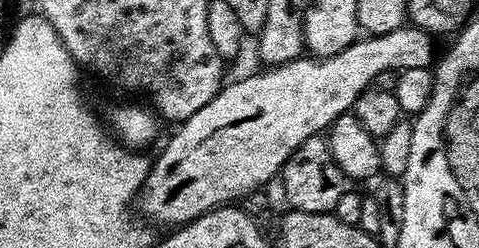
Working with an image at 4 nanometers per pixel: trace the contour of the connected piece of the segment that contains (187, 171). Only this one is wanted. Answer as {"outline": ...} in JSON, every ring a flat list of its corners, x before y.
{"outline":[[404,25,384,35,360,38,337,55,300,57,288,63,268,66,263,69,267,71,247,75,236,83,228,82,217,93,217,97,213,97,213,101,205,105,205,109,197,109,193,117,178,124,174,128,175,136,164,145,159,156,154,156,151,172,139,188,138,214,156,228,174,229,185,223,192,223,215,207,234,204,239,201,235,199,253,194,258,187,265,186,274,175,276,178,282,172,289,157,293,157,295,150,305,140,326,132,337,117,348,114,362,91,374,84,377,73,430,68,437,59,434,41,436,40,430,31,414,25]]}

